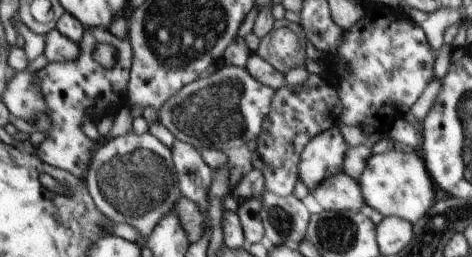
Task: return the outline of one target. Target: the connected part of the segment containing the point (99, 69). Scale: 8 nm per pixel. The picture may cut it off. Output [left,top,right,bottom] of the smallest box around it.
[36,27,134,180]

